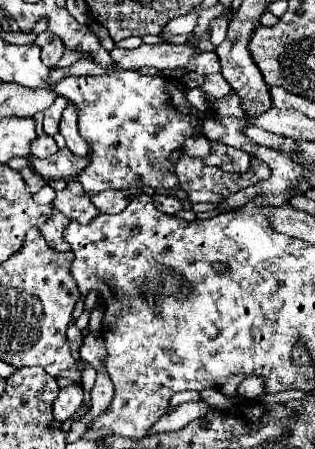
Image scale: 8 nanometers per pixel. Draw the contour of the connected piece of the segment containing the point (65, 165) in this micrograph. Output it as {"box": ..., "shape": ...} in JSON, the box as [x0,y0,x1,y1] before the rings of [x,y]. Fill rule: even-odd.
{"box":[29,147,87,181],"shape":[[[67,147],[59,149],[55,155],[39,159],[35,155],[29,155],[29,165],[31,169],[41,175],[45,181],[49,179],[67,179],[67,177],[77,177],[77,171],[85,167],[87,157],[77,157],[73,155]]]}

